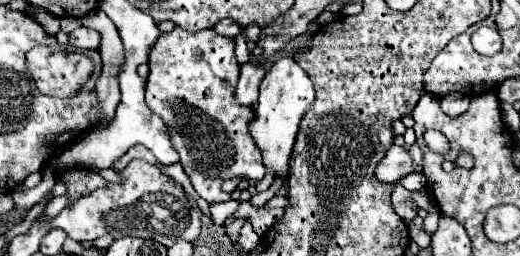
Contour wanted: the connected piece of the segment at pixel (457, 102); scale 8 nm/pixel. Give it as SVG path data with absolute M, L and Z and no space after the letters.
M450 94L446 98L440 100L440 106L442 106L442 112L446 116L458 116L458 114L464 114L468 110L468 104L470 104L470 98L462 98L462 94Z

